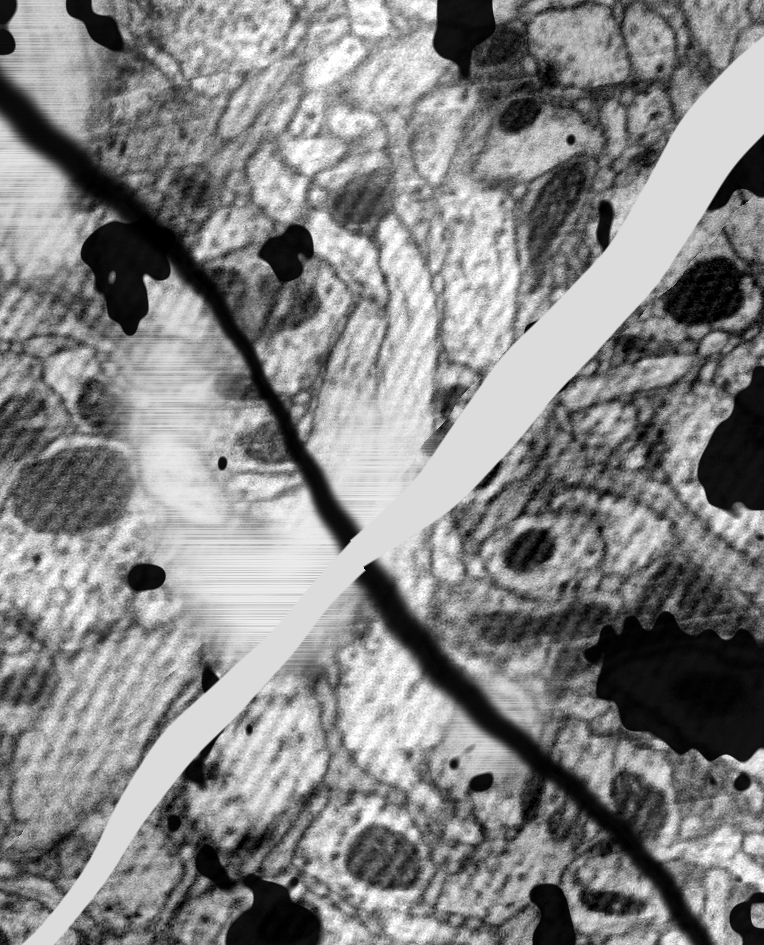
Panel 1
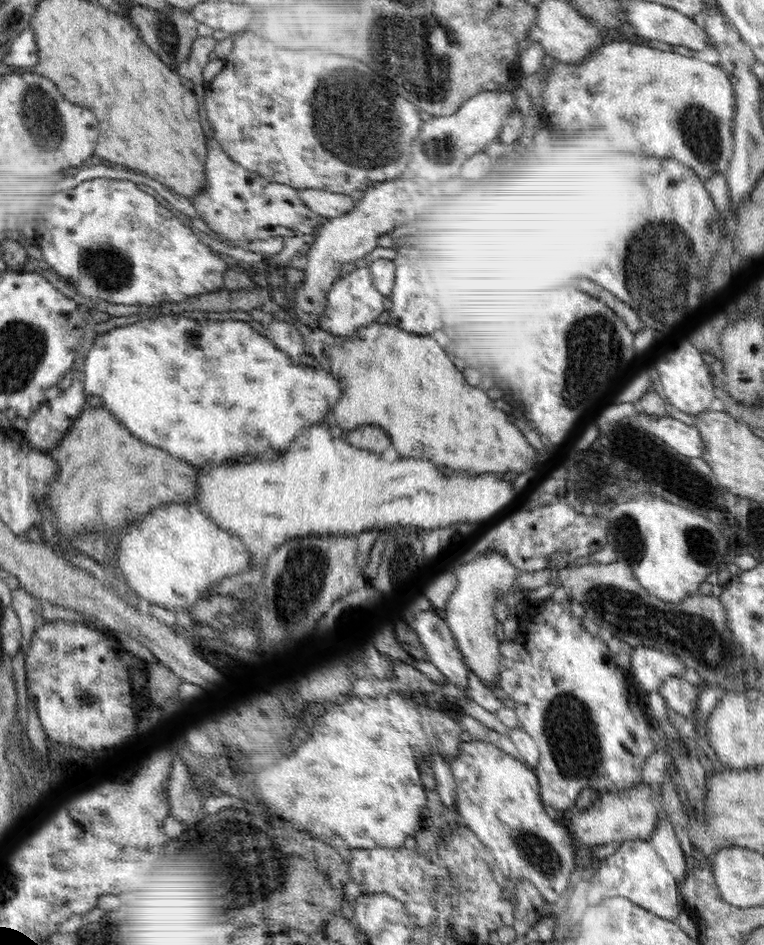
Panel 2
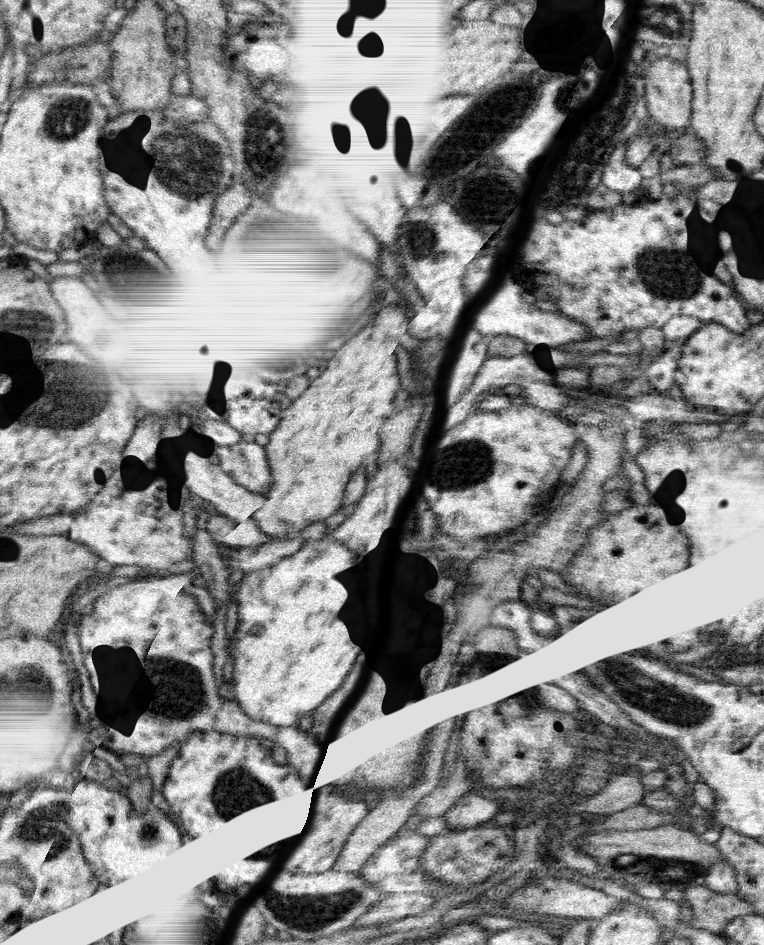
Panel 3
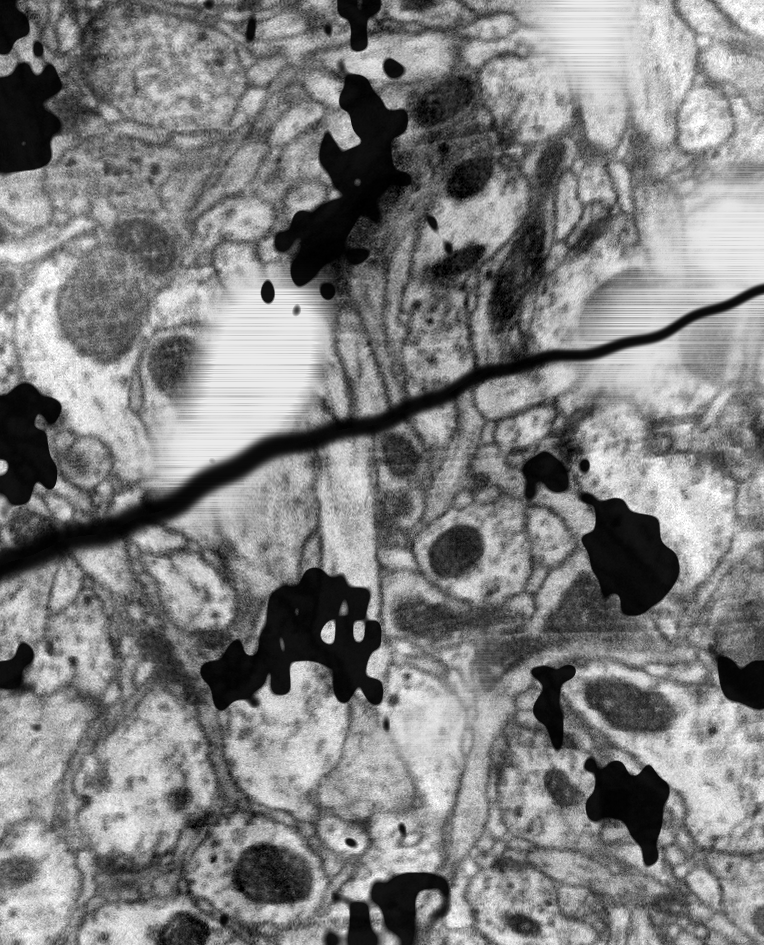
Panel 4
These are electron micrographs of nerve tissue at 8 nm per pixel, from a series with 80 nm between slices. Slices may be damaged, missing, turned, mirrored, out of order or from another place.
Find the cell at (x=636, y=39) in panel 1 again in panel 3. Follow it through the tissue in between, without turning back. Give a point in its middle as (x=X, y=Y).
(x=667, y=98)

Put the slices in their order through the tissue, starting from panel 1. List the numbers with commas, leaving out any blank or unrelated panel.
1, 4, 2, 3

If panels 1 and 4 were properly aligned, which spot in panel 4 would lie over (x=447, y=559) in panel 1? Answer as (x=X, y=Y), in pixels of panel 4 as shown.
(x=391, y=557)

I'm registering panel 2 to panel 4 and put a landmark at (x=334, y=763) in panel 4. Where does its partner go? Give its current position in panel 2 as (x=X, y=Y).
(x=136, y=428)

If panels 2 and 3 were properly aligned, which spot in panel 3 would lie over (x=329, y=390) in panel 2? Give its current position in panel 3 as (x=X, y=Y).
(x=316, y=524)

